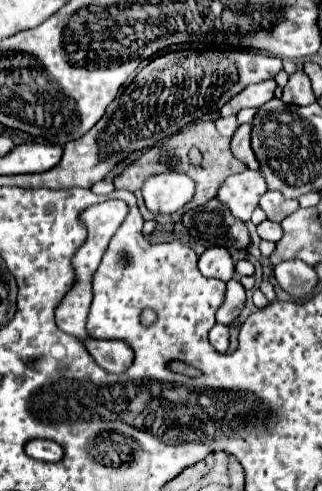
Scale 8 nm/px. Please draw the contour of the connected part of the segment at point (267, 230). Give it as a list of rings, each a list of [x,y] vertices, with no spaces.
[[[264,220],[256,226],[258,234],[262,240],[272,240],[272,242],[278,242],[282,238],[282,228],[278,222],[270,222],[270,220]]]

